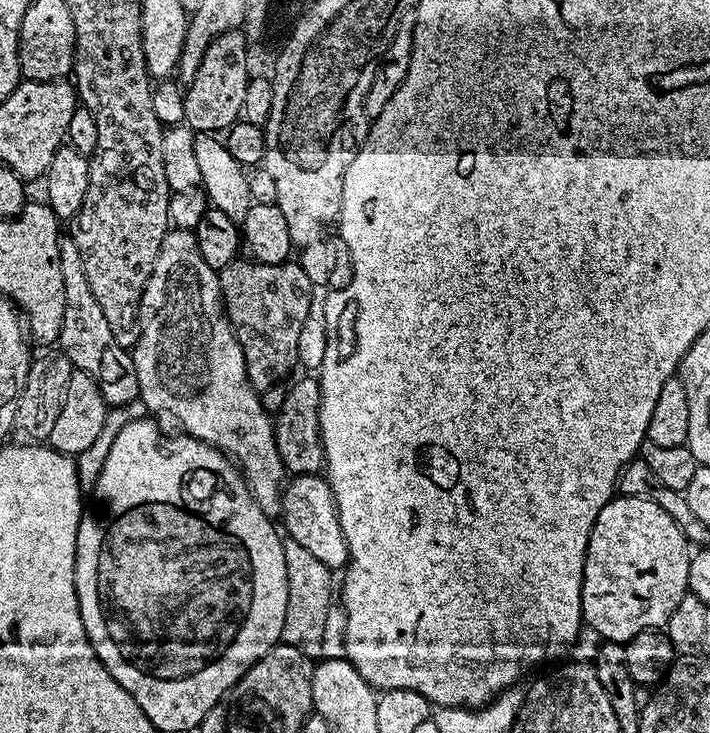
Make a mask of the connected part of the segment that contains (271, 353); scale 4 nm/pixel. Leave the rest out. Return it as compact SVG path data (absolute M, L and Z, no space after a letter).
M251 258L230 261L218 275L224 311L242 346L248 380L253 388L265 390L291 370L300 352L300 335L312 312L314 289L310 278L298 262L258 264Z

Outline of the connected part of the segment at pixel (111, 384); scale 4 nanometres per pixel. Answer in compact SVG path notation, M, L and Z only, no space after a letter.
M64 234L60 237L60 253L62 254L62 290L66 298L66 310L62 314L62 330L58 341L59 351L72 363L73 369L78 372L90 374L102 394L102 398L111 407L118 407L136 400L140 395L138 386L138 370L132 361L132 352L122 347L106 323L102 314L102 306L98 306L94 294L90 290L90 282L86 278L86 270L82 266L82 254L78 254L78 246L71 235Z

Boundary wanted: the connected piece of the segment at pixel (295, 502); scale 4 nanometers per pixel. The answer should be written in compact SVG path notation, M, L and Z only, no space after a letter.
M323 475L292 476L282 489L279 515L284 516L283 531L287 538L298 542L303 549L310 550L328 569L340 570L347 565L349 558L346 538L338 522L338 510L332 491Z

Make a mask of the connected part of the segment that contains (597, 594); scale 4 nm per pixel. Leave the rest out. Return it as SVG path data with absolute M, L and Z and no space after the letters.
M617 495L598 514L588 535L588 549L584 559L584 581L580 597L582 598L583 623L598 630L601 641L613 644L627 644L638 634L660 630L667 625L674 606L682 602L689 591L688 562L690 545L682 530L652 500L637 496Z

